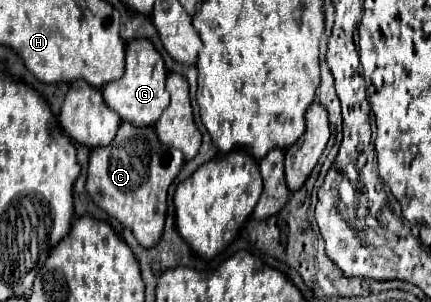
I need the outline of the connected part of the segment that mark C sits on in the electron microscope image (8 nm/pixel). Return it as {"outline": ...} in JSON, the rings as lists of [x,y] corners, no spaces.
{"outline":[[[123,122],[111,146],[91,150],[87,192],[97,206],[127,226],[141,246],[151,248],[163,234],[167,190],[177,178],[183,162],[183,152],[171,146],[163,146],[157,140],[153,128],[139,128],[131,122]]]}

